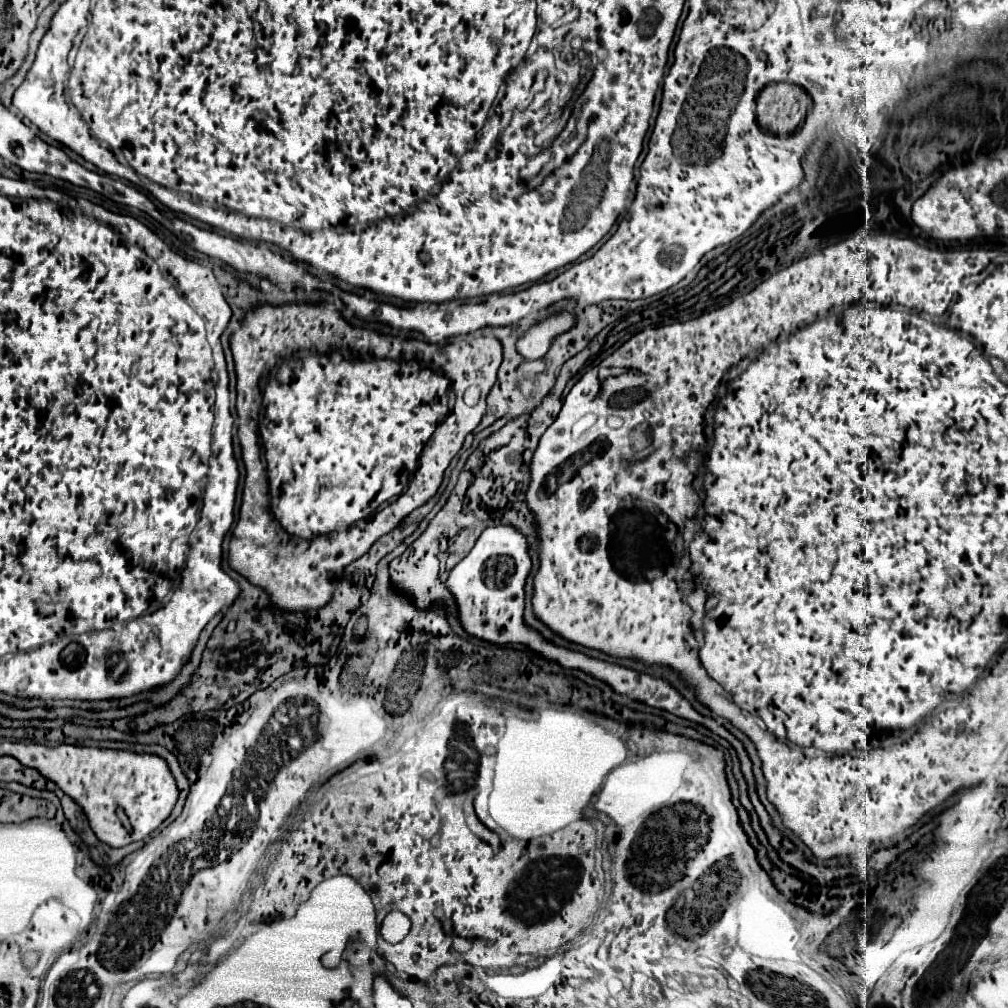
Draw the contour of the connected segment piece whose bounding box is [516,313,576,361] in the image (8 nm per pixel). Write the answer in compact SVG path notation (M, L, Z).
M560 313L560 315L552 315L550 319L530 327L516 345L518 353L524 355L528 361L544 357L546 351L550 349L550 341L562 331L568 331L570 325L574 325L574 321L576 319L570 317L570 313Z

